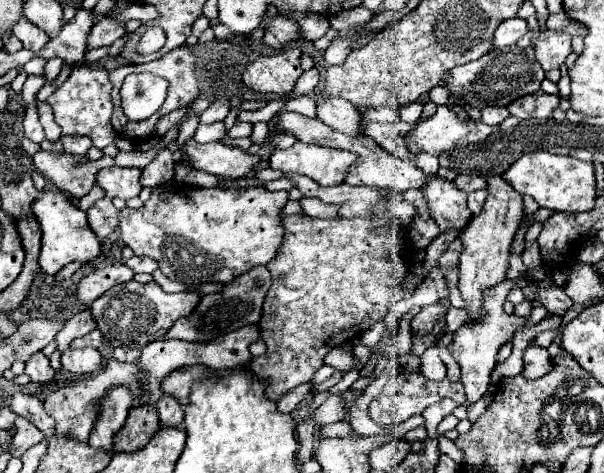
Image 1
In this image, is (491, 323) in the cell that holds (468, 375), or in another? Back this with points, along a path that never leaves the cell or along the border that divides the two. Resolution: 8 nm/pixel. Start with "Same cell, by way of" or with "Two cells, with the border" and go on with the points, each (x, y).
Same cell, by way of (474, 360)

